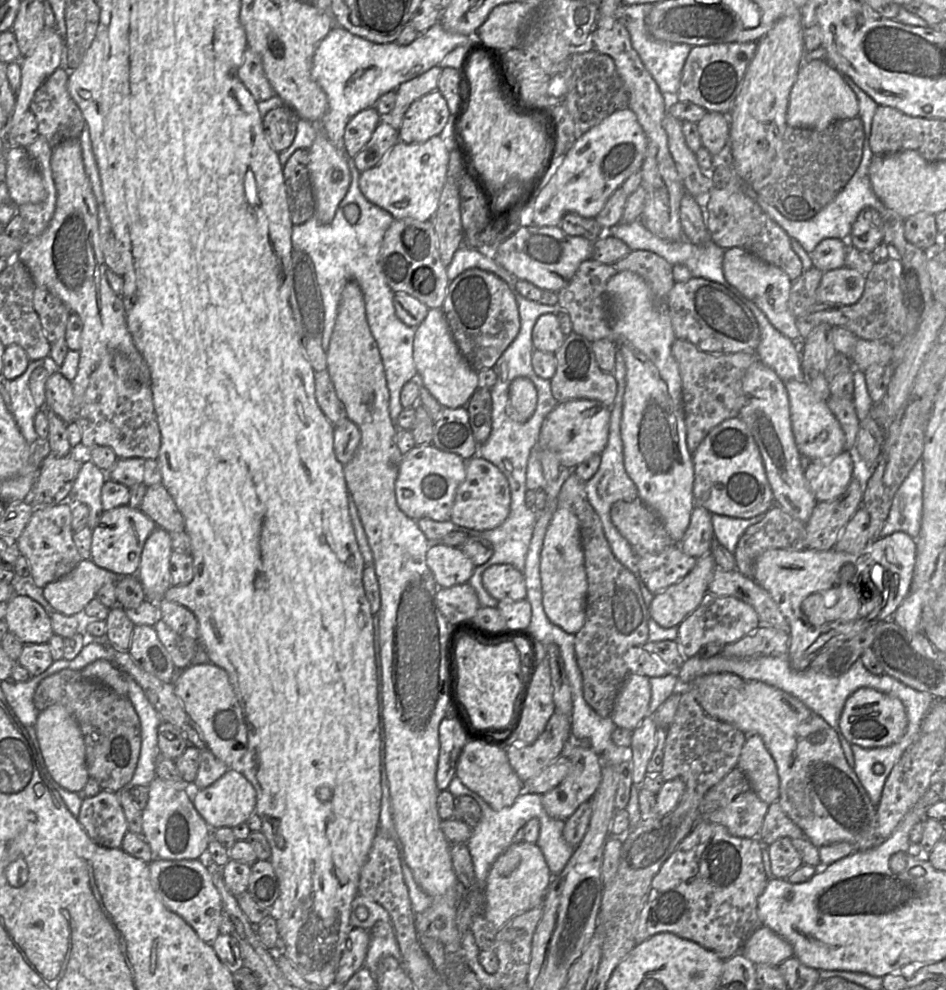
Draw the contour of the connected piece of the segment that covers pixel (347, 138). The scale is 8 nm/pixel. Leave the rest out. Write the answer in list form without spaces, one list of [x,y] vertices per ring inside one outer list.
[[[372,107],[360,111],[347,123],[343,136],[347,156],[353,159],[360,152],[382,118]]]

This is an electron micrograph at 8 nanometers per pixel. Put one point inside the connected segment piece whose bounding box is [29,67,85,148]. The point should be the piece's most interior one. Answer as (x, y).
(59, 118)

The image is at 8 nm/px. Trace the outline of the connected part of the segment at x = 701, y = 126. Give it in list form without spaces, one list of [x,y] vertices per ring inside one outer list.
[[[707,112],[697,122],[697,128],[701,136],[702,146],[712,156],[718,155],[729,140],[729,124],[727,117],[718,112]]]

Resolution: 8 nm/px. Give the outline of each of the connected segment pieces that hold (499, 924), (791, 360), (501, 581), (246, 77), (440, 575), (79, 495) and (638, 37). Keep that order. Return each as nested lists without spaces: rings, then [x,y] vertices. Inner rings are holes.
[[[513,843],[495,860],[487,876],[484,918],[499,931],[513,917],[543,904],[552,876],[536,844]]]
[[[735,291],[733,294],[747,306],[757,321],[760,339],[756,353],[759,360],[771,368],[783,382],[801,380],[803,378],[800,363],[801,351],[795,347],[794,341],[773,327],[755,304],[749,306]]]
[[[495,564],[482,574],[484,589],[496,600],[519,601],[526,599],[523,573],[511,564]]]
[[[252,49],[245,50],[238,76],[257,103],[275,95],[265,75],[261,57]]]
[[[430,543],[427,565],[433,573],[438,588],[449,588],[468,583],[475,566],[459,547]]]
[[[85,459],[67,500],[71,504],[83,503],[87,505],[89,508],[87,526],[92,531],[104,512],[101,493],[106,480],[107,474],[98,468],[93,461]]]
[[[654,4],[622,5],[619,21],[629,32],[631,44],[637,52],[646,70],[657,83],[665,99],[673,99],[679,90],[682,71],[692,46],[685,43],[671,43],[654,39],[647,31],[645,19]]]

